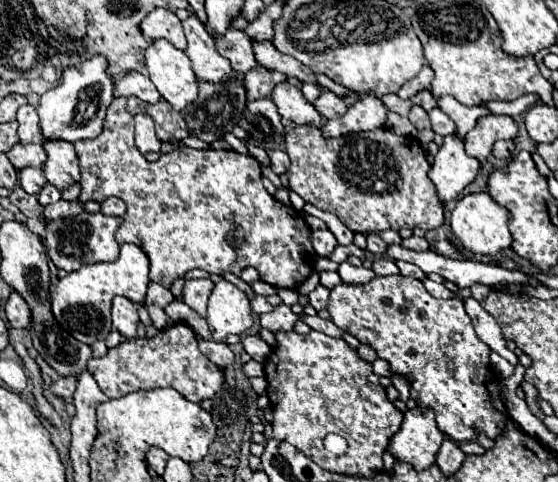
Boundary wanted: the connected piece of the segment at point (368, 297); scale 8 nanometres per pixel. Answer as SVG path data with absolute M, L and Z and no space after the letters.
M394 274L372 278L366 284L334 286L330 290L328 312L332 322L340 330L350 332L362 344L370 346L378 354L378 358L390 364L390 370L394 374L410 376L410 398L416 400L418 408L430 408L436 412L436 424L444 436L452 438L454 442L472 442L478 438L478 434L486 434L488 438L496 440L500 432L504 432L506 424L514 424L516 428L520 428L502 402L500 376L490 366L492 350L474 334L470 316L466 314L464 302L460 298L438 300L424 290L424 284L420 280Z

